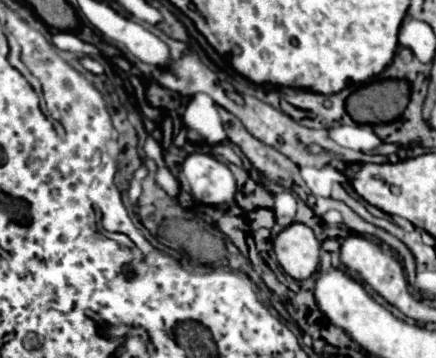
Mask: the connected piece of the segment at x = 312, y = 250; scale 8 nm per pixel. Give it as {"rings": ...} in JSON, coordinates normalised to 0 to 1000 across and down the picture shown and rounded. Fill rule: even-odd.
{"rings":[[[674,620],[633,659],[628,709],[656,765],[679,782],[702,782],[729,749],[734,682],[711,631]]]}

